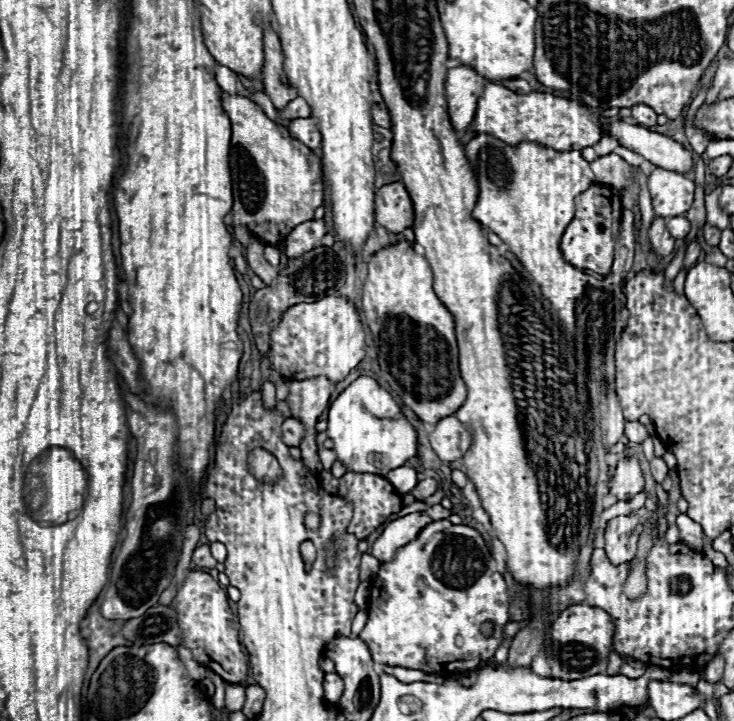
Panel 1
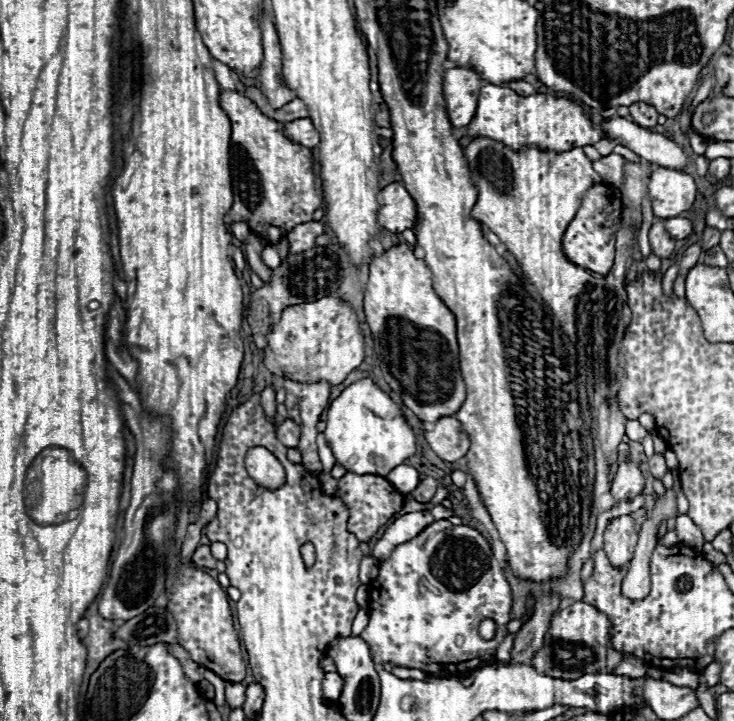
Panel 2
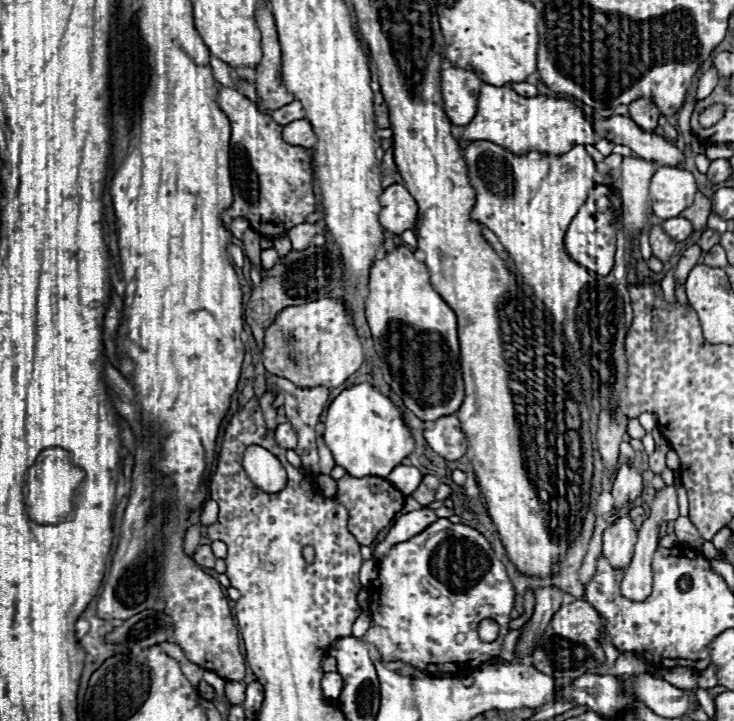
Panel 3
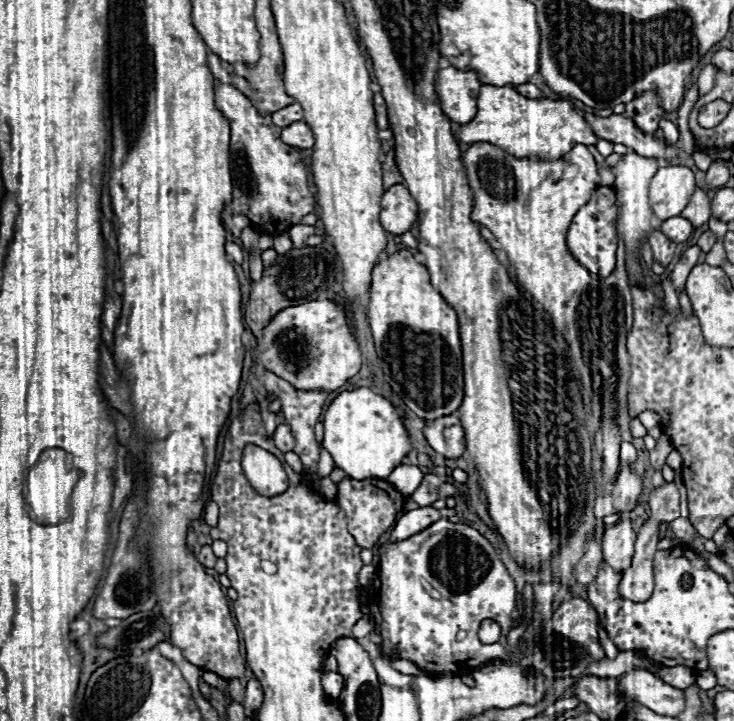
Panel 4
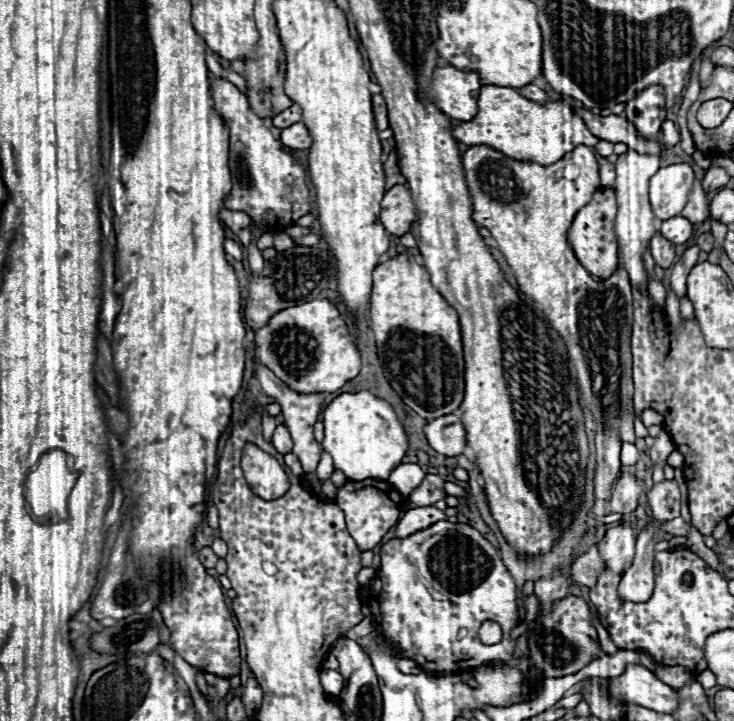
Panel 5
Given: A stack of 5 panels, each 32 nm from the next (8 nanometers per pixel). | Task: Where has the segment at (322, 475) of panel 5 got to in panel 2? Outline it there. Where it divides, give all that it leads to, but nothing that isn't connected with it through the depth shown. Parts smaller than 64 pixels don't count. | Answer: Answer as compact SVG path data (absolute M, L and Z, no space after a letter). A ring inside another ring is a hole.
M320 433L316 438L316 443L318 447L318 454L320 458L320 462L322 464L322 472L329 473L334 464L336 463L334 454L329 446L326 444L326 439L320 437Z

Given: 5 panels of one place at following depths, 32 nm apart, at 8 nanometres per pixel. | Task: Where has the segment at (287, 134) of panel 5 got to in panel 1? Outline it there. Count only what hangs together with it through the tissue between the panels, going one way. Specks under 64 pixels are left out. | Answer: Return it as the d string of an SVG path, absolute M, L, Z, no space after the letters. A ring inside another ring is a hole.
M298 118L298 120L292 120L290 126L288 126L288 132L290 132L292 138L300 140L310 150L316 150L320 146L320 132L316 130L314 118Z

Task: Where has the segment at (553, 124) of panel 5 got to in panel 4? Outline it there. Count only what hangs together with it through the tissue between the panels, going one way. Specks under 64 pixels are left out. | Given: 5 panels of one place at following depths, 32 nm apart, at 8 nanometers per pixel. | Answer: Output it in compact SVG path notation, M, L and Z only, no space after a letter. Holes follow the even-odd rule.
M484 84L480 88L478 114L474 116L472 122L460 126L460 130L456 132L456 138L460 142L466 142L466 144L488 142L488 144L494 144L494 146L502 148L506 154L510 154L514 158L530 158L530 156L536 156L538 160L558 160L566 152L570 152L576 144L594 146L598 142L596 134L592 134L590 126L584 122L584 118L580 118L580 112L570 102L566 102L566 100L550 100L550 98L530 100L530 98L520 96L510 86L490 86L490 84Z

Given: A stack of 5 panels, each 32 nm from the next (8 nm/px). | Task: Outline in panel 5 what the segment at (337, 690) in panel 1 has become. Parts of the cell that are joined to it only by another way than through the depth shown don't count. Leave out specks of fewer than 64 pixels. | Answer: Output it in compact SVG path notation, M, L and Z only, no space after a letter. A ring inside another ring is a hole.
M322 668L322 674L320 674L320 682L324 686L324 692L330 694L330 696L338 696L344 688L344 678L340 676L338 670L328 670L328 668Z

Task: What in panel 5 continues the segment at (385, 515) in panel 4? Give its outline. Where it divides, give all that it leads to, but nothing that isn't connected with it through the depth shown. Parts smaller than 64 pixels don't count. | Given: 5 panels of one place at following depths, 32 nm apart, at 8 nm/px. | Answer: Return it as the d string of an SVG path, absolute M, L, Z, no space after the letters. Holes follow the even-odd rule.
M366 478L360 482L346 480L346 484L338 490L338 496L336 496L336 504L346 514L348 532L356 540L356 544L362 552L372 550L382 540L382 536L398 522L402 502L404 502L404 498L390 482L376 480L376 478Z

